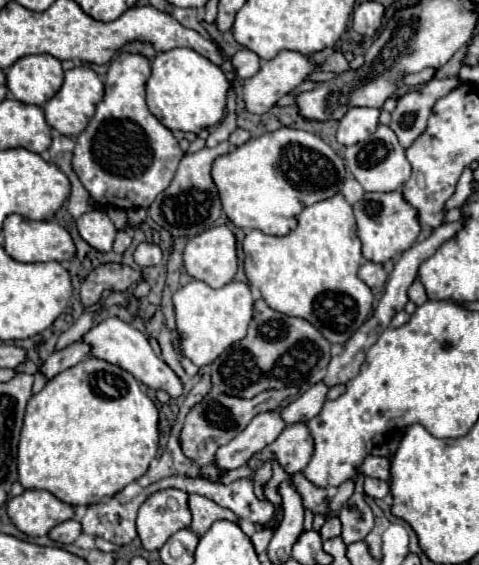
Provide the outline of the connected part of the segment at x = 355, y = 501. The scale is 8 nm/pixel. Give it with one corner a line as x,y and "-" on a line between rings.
357,475
356,491
354,495
344,503
340,511
340,521
342,521
342,539
346,545
362,541
370,529
374,527
374,515
372,509
368,507
364,499
363,483
365,477

